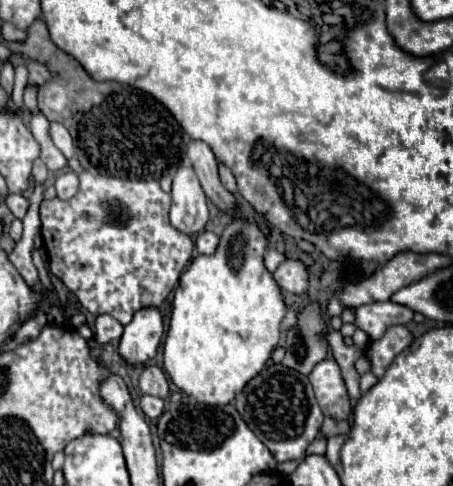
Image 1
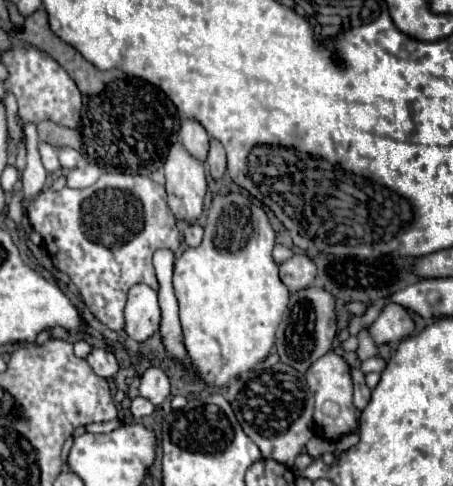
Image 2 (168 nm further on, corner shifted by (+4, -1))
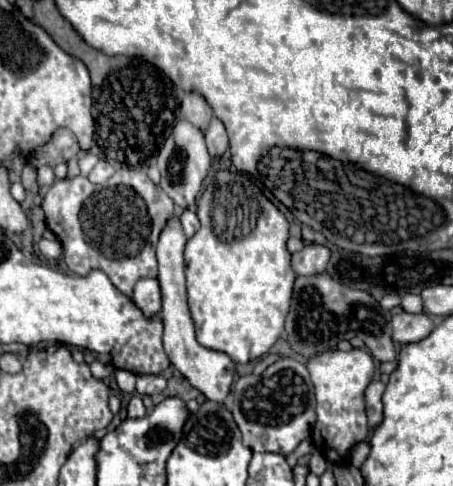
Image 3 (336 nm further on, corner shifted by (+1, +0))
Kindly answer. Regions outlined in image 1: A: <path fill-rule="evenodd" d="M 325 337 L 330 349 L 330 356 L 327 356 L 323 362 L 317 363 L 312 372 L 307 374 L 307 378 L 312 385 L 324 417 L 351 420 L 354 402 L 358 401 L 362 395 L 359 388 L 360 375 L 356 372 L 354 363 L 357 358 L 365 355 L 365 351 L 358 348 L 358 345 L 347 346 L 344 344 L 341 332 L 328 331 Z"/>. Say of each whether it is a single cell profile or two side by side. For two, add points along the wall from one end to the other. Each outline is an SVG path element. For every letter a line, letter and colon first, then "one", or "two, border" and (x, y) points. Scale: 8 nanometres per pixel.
A: two, border (330, 356), (337, 364), (348, 397), (353, 402)

